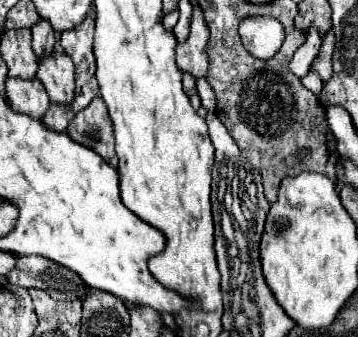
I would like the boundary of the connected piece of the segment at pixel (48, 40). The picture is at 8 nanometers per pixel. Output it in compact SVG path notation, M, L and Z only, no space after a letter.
M45 19L37 21L31 27L31 35L33 35L33 51L37 57L53 53L55 35L53 35L53 27L49 27L49 21L45 21Z

